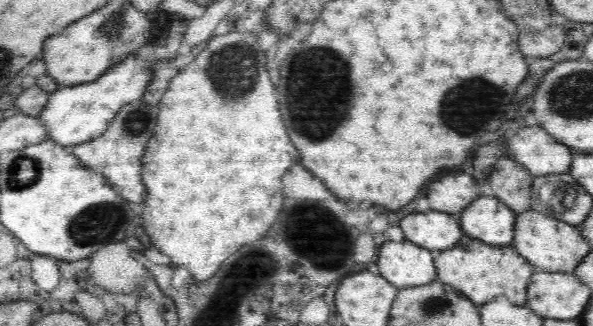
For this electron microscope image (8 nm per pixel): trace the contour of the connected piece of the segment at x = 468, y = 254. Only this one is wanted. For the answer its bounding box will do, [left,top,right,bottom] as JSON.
[433,237,536,305]

